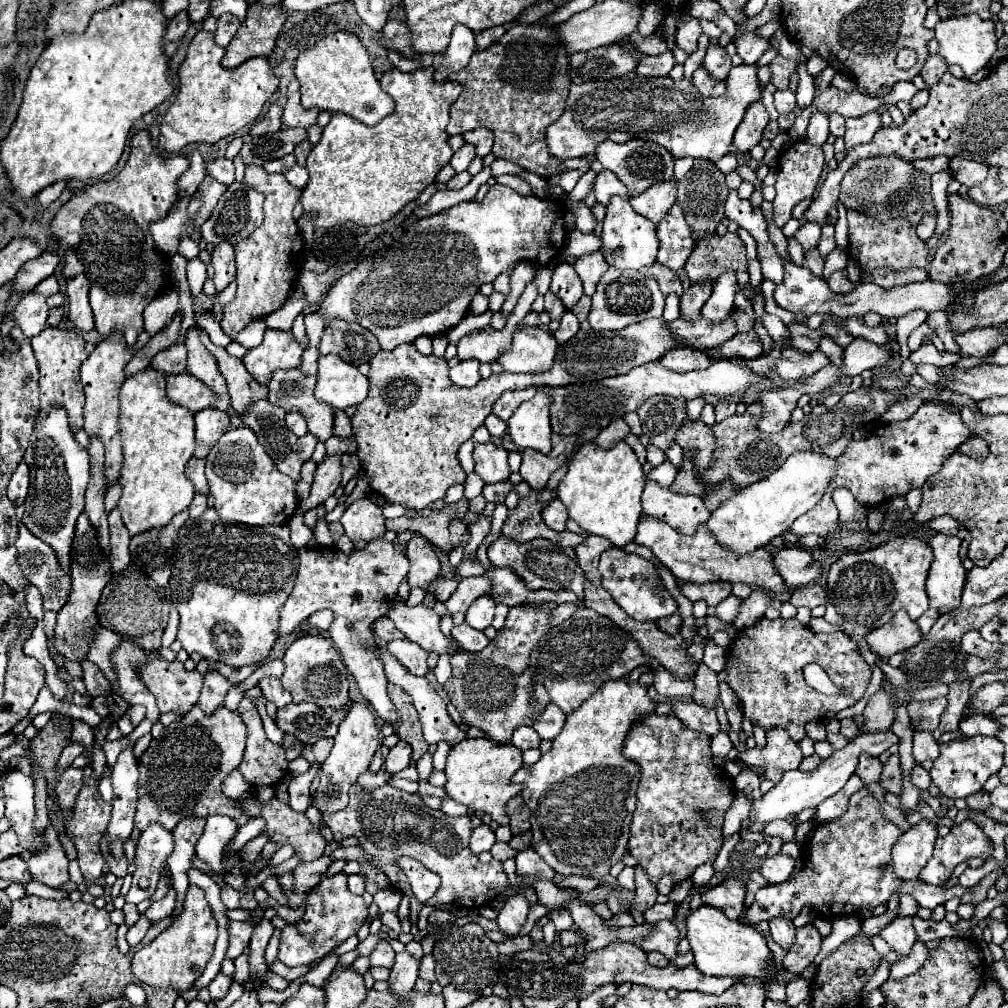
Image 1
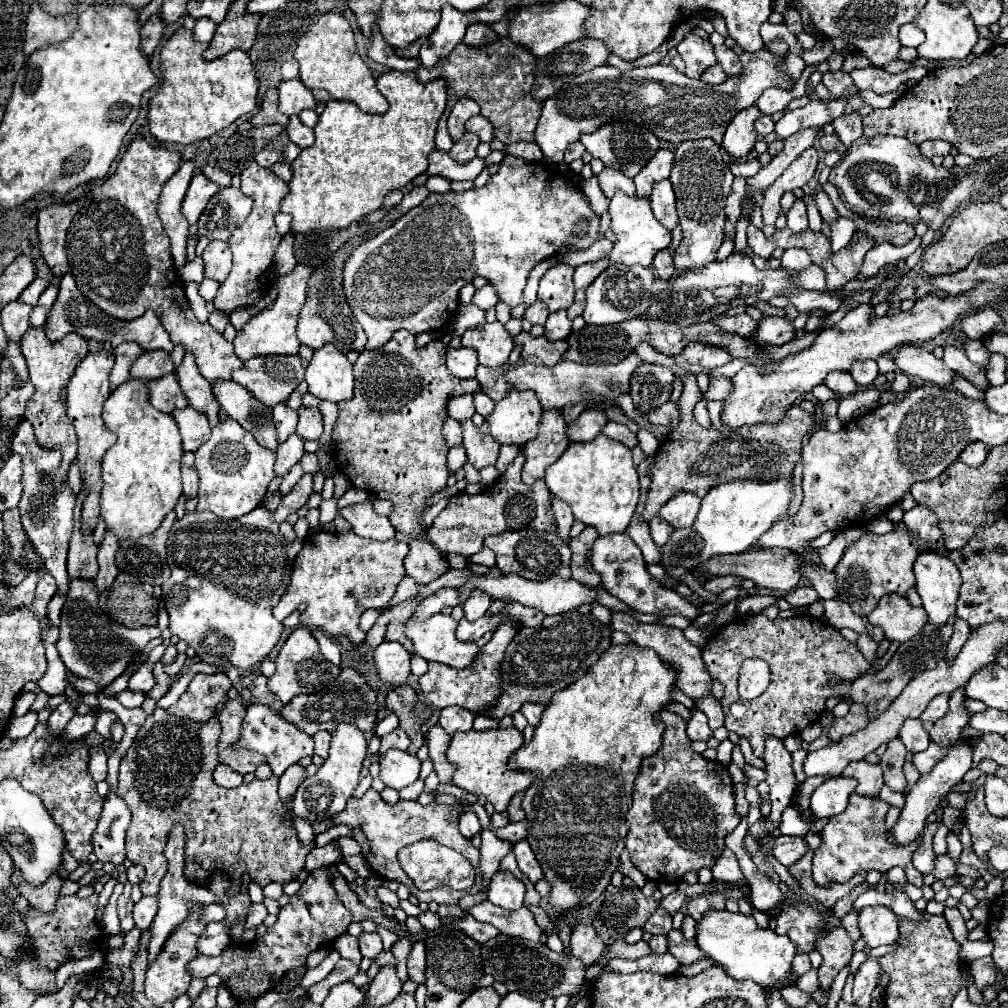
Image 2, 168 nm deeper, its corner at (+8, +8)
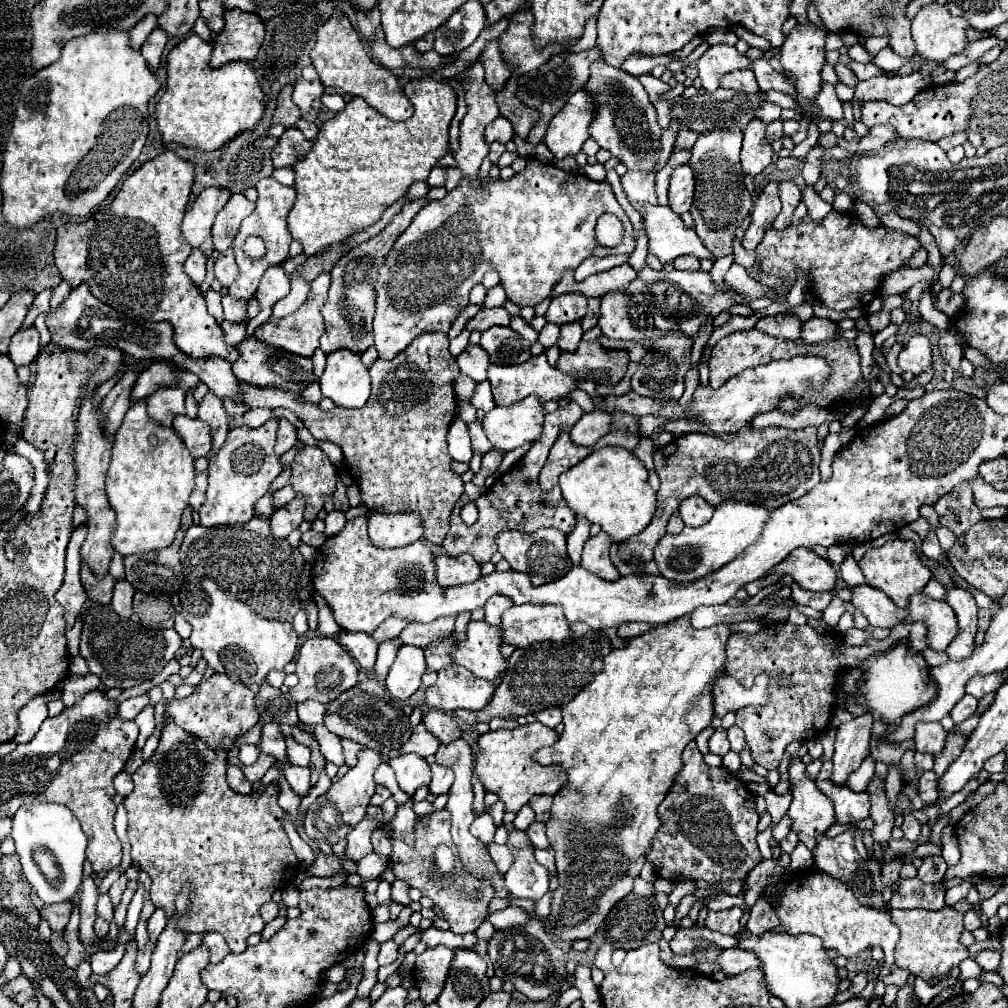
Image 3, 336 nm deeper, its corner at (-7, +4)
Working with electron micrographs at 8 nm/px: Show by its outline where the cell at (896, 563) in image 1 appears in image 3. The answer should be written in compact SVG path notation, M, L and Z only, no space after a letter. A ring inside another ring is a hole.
M895 539L885 543L883 547L869 549L863 559L859 561L859 567L865 575L865 583L883 591L897 607L907 607L907 601L913 593L921 593L927 581L931 579L931 571L921 563L919 553L915 549L913 541Z

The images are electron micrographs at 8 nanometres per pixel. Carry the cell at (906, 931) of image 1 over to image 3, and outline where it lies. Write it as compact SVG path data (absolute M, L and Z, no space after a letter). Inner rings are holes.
M809 869L805 873L797 871L789 877L783 899L777 905L777 917L789 935L811 933L823 939L825 949L835 949L843 957L855 957L867 947L881 947L887 964L880 970L874 995L883 998L885 985L880 981L891 972L894 963L894 950L899 941L899 927L891 921L889 911L879 911L873 907L861 905L851 893L851 887L829 877L819 869Z

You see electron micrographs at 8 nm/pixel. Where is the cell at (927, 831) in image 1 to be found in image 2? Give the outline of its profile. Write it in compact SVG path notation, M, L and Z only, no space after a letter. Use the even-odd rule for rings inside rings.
M960 737L960 741L948 751L948 757L938 761L938 765L934 765L930 773L920 775L918 783L910 789L910 793L906 795L906 805L900 813L900 819L892 829L898 845L910 845L912 841L918 839L920 831L926 827L926 817L938 809L942 797L950 791L950 787L958 785L962 781L962 777L966 775L966 771L972 767L972 749L968 749L968 741L970 741L968 737Z

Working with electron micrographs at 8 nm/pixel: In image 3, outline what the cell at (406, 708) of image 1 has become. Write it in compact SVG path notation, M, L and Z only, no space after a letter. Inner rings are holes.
M429 709L423 715L423 723L425 723L427 731L431 731L441 743L451 743L451 741L459 739L459 735L461 735L461 729L455 723L455 719L449 713L439 711L439 709Z

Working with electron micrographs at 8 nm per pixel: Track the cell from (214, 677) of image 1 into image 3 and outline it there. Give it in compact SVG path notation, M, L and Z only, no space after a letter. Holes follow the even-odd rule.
M213 673L207 681L199 683L193 695L185 699L173 699L165 707L165 717L173 719L179 727L203 739L209 747L221 747L225 751L229 751L239 733L251 729L259 719L255 709L255 693L247 685L233 683L229 677L219 673Z

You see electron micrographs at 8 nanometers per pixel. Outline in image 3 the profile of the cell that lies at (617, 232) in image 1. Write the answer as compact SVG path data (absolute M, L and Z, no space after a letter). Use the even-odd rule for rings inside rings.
M645 205L643 229L649 239L649 253L663 265L679 255L695 255L699 259L713 259L709 249L703 247L697 233L683 225L683 219L661 205Z

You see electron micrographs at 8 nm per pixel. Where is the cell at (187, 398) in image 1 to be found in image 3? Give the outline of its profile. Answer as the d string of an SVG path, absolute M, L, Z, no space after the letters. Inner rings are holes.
M157 389L147 397L147 409L155 421L169 425L175 415L185 413L185 391L183 389Z

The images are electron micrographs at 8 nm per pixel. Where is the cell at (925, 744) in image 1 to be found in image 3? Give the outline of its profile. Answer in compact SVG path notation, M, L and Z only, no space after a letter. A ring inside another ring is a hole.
M919 723L915 727L915 749L921 753L939 753L945 745L947 731L939 723Z

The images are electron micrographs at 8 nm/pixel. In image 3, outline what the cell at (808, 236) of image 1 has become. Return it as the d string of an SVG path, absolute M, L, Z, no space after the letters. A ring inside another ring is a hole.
M805 187L805 193L803 193L803 203L807 205L807 213L813 221L823 221L823 217L833 209L829 203L825 203L815 191L813 187Z

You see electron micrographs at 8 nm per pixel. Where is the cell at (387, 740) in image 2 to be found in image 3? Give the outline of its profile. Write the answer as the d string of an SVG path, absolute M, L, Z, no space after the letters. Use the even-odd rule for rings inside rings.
M419 723L419 725L413 729L409 741L401 747L401 753L417 753L417 755L421 755L421 757L429 757L429 755L435 755L435 751L439 749L439 745L441 745L439 739L433 737L433 735L425 729L423 723Z

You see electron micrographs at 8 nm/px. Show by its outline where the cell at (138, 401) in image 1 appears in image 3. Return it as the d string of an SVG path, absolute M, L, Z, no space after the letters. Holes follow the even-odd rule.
M145 399L129 407L121 429L115 433L113 459L105 481L109 503L117 513L117 527L111 541L115 551L131 555L171 545L195 485L193 461L193 455L173 427L151 421Z

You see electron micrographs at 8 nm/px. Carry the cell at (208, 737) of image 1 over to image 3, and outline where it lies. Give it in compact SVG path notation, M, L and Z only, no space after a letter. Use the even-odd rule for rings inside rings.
M167 719L157 751L133 773L135 789L125 797L125 809L129 815L127 833L131 839L131 859L153 881L149 889L153 905L163 907L167 915L171 915L181 885L191 883L193 897L187 915L181 919L181 927L187 929L187 933L217 931L225 935L233 953L243 953L247 937L261 933L265 927L259 913L261 905L271 901L275 891L281 891L293 881L293 875L297 873L297 857L289 839L281 831L277 787L270 784L257 797L239 795L227 785L226 770L227 758L223 749L209 749L199 737L193 737Z

